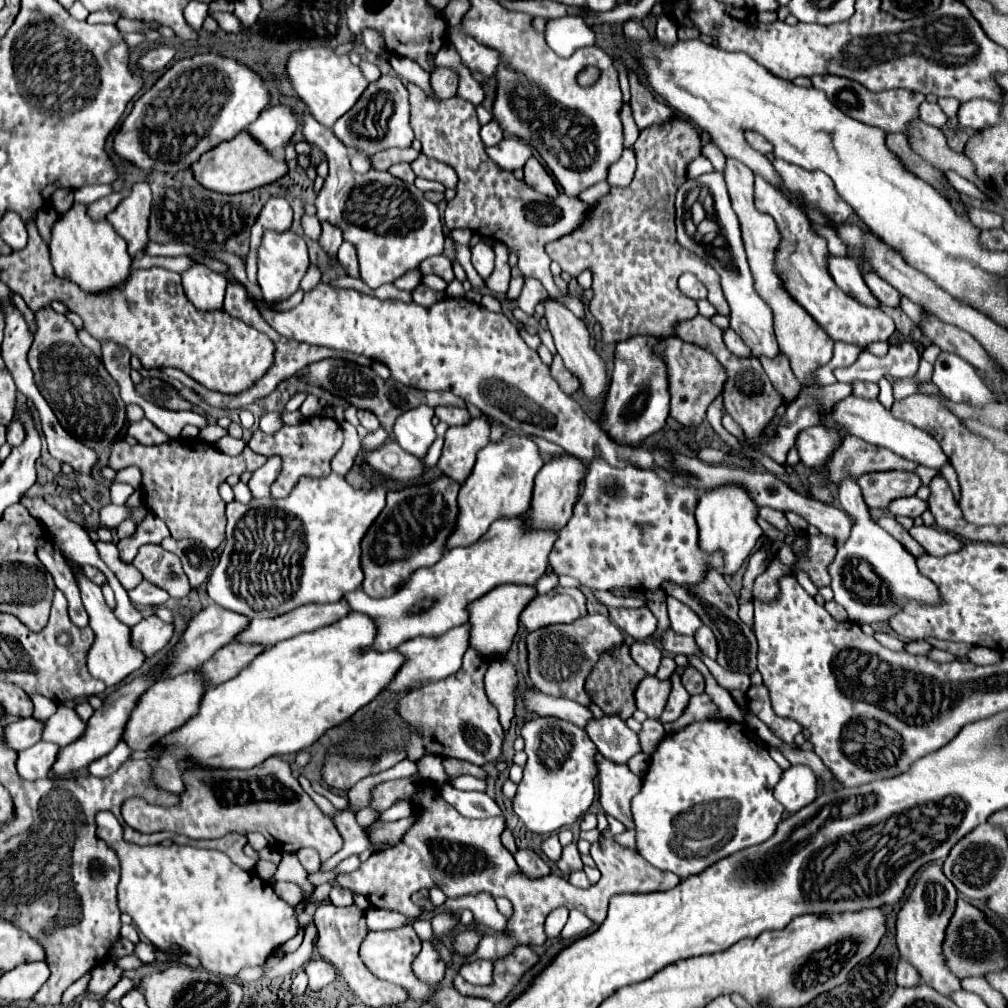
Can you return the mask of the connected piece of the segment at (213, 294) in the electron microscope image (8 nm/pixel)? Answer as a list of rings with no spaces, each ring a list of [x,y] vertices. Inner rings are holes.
[[[197,261],[181,273],[181,281],[185,295],[197,309],[223,309],[227,281],[221,273],[215,273]]]

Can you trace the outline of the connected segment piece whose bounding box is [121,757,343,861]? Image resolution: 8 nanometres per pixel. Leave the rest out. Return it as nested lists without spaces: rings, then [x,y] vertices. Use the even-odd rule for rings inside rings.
[[[269,757],[261,765],[255,765],[253,769],[207,769],[203,765],[195,765],[189,759],[181,759],[179,767],[181,767],[181,779],[185,781],[185,793],[179,793],[179,803],[173,807],[161,807],[161,805],[149,805],[141,797],[131,797],[129,801],[125,801],[121,809],[123,821],[127,825],[131,825],[141,833],[171,831],[187,835],[191,839],[219,839],[231,831],[241,835],[257,831],[269,841],[269,847],[277,849],[279,853],[295,853],[303,847],[313,847],[317,849],[321,861],[327,861],[343,847],[343,839],[337,827],[333,825],[331,817],[327,817],[315,805],[315,801],[303,791],[303,787],[291,773],[291,765],[281,757]]]

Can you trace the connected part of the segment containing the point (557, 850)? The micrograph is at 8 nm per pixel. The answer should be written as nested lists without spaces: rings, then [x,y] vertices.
[[[553,833],[553,835],[549,835],[543,843],[541,843],[541,851],[551,859],[551,861],[557,861],[559,857],[561,857],[561,843],[559,843],[559,839],[557,839],[557,833]]]

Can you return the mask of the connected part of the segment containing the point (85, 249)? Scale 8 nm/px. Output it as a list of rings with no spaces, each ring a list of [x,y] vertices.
[[[73,203],[71,209],[61,213],[59,219],[53,223],[49,253],[55,275],[77,283],[89,293],[119,287],[131,273],[131,255],[127,253],[125,239],[115,233],[109,221],[93,221],[87,215],[85,203]]]

